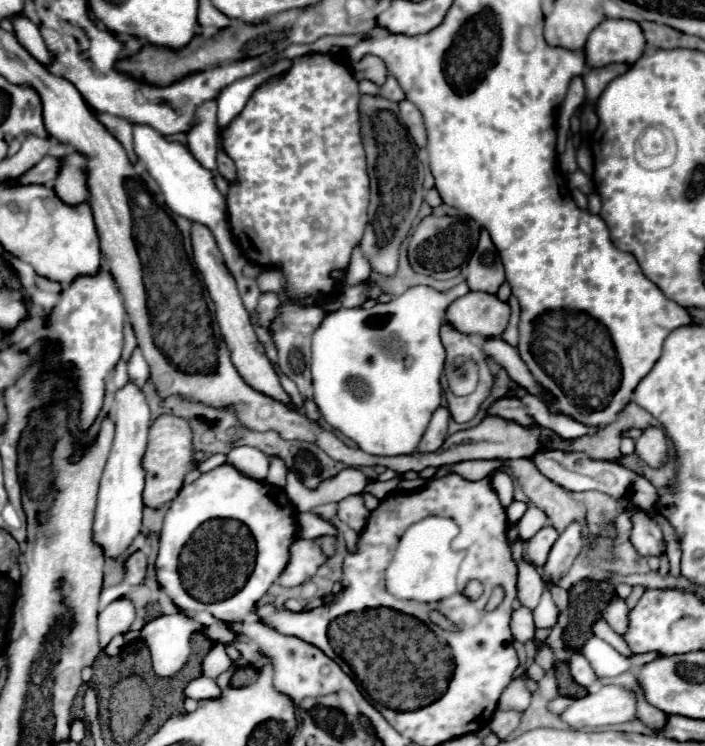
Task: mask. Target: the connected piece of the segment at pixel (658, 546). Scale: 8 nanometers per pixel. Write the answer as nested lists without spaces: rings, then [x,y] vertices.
[[[626,492],[624,498],[620,500],[620,504],[626,508],[626,510],[636,510],[630,520],[632,520],[632,534],[630,534],[630,542],[634,544],[634,548],[638,550],[640,556],[658,556],[666,550],[666,544],[664,544],[664,538],[662,538],[662,530],[660,526],[656,524],[656,520],[646,514],[644,510],[636,508],[632,502],[632,492]]]

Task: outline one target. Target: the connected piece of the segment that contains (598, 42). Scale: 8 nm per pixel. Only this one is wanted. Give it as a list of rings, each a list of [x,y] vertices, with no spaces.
[[[606,18],[592,30],[584,46],[588,66],[606,66],[610,62],[634,64],[646,50],[646,38],[638,22],[624,18]]]

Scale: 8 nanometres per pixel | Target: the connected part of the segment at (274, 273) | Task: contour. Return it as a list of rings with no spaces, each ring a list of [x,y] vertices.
[[[264,268],[264,270],[258,274],[258,288],[260,288],[262,292],[280,294],[280,290],[284,290],[284,274],[280,274],[280,270]]]

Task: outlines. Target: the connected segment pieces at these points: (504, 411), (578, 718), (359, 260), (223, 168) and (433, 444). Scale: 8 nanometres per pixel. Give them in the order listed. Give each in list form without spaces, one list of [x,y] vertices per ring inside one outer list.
[[[504,398],[504,400],[496,400],[496,402],[490,402],[488,414],[498,414],[498,416],[504,416],[508,420],[514,420],[518,424],[532,424],[532,414],[528,414],[528,410],[524,410],[524,402],[516,402],[514,398]]]
[[[602,686],[598,692],[574,700],[560,718],[574,730],[630,722],[636,720],[636,694],[624,686]]]
[[[360,244],[354,248],[352,252],[352,260],[350,260],[350,266],[348,266],[348,272],[346,272],[346,278],[348,278],[348,286],[352,284],[360,284],[360,282],[366,282],[370,278],[370,272],[372,268],[368,266],[366,258],[364,258],[364,252],[360,248]]]
[[[218,150],[218,158],[216,160],[218,160],[218,172],[224,176],[224,180],[228,184],[236,182],[236,168],[234,168],[234,162],[228,158],[228,154]]]
[[[438,408],[432,414],[432,420],[420,440],[418,452],[434,452],[442,446],[442,442],[446,438],[446,430],[448,430],[448,420],[450,420],[450,412],[446,408]]]

